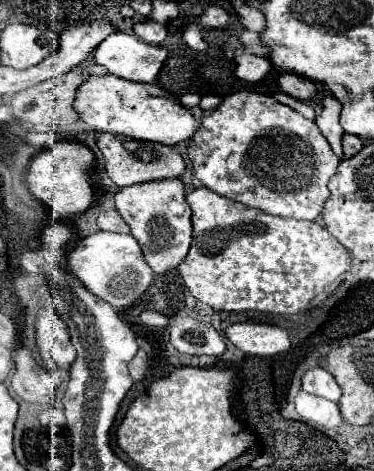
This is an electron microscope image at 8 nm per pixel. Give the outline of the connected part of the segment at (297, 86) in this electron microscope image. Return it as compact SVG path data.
M278 73L276 83L284 93L288 93L296 99L310 101L316 97L316 85L312 81L308 81L306 77L300 77L296 73Z

